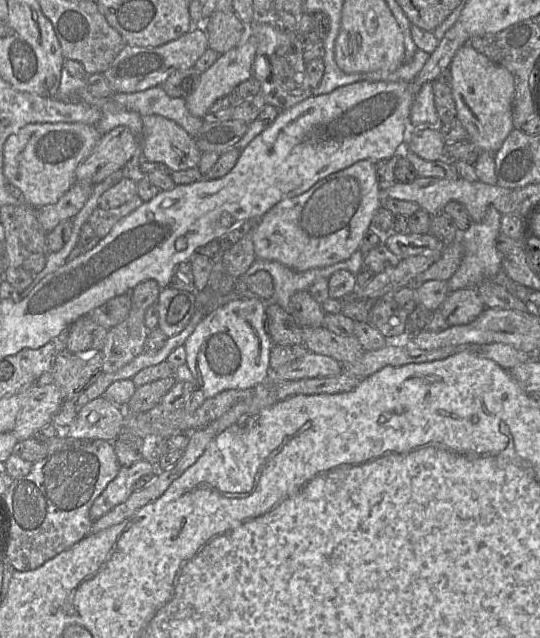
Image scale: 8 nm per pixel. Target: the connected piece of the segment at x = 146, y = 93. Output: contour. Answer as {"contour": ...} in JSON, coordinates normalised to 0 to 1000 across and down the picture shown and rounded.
{"contour":[[[300,135],[244,146],[211,146],[207,155],[231,169],[265,182],[296,180],[324,190],[350,212],[363,213],[374,199],[376,185],[352,179],[343,154],[320,154],[307,147]]]}

